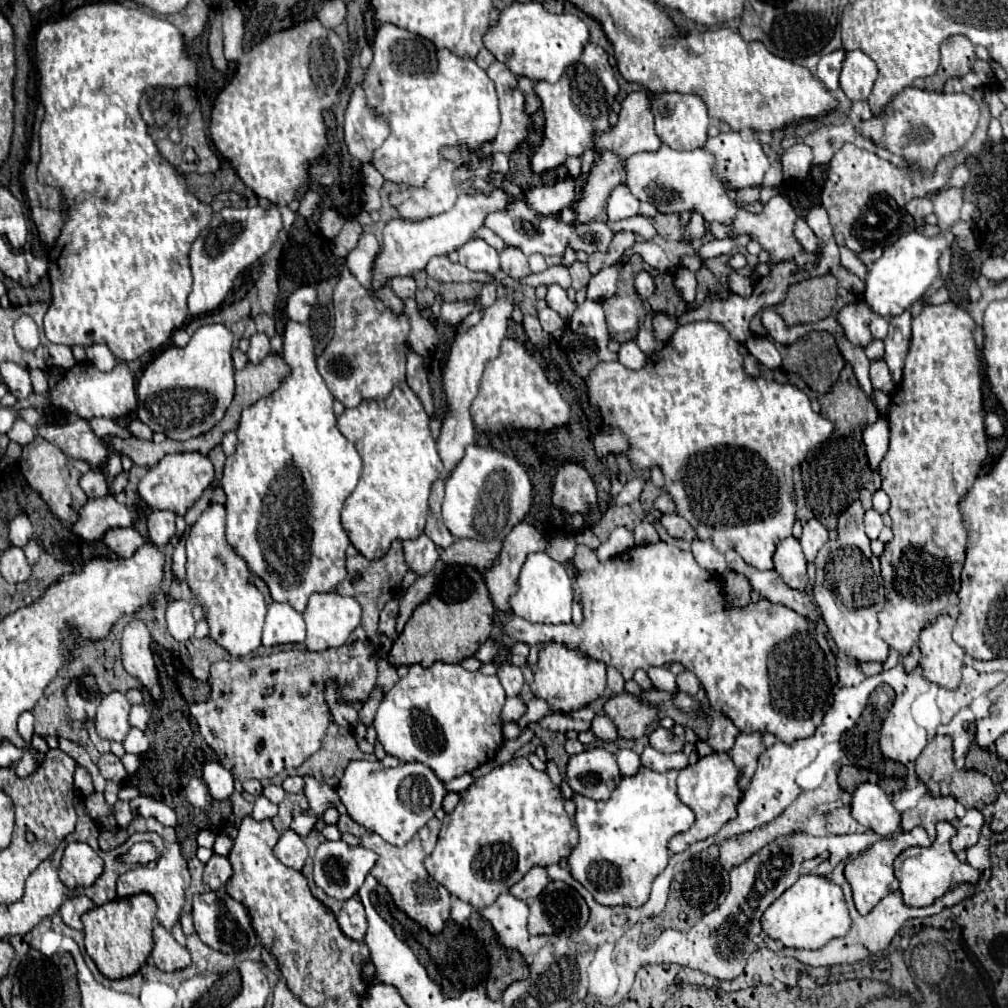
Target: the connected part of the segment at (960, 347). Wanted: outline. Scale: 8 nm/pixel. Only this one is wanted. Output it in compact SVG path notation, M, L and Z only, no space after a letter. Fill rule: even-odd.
M953 303L925 305L923 311L913 317L913 337L905 359L903 381L899 383L897 393L891 397L887 415L891 445L879 465L879 473L883 477L881 489L891 499L889 515L893 519L893 539L885 545L881 555L887 605L879 615L879 633L885 643L899 653L899 657L905 657L911 645L917 643L925 621L933 621L939 615L959 615L957 591L965 561L967 533L957 503L967 489L971 489L983 461L987 459L985 413L981 405L981 365L971 335L973 327L975 323L969 313Z

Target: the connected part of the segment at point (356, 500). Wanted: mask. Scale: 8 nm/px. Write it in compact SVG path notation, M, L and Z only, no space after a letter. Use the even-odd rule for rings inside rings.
M403 381L389 393L387 399L381 401L371 399L371 401L363 401L353 409L345 409L343 415L337 417L337 427L351 443L355 443L363 459L361 479L355 491L347 497L341 517L345 529L349 531L349 539L357 547L357 551L367 559L379 559L389 551L395 539L403 539L403 541L417 539L423 533L425 517L427 517L427 497L433 481L441 473L441 459L435 449L435 439L431 439L431 431L429 431L429 417L421 401Z

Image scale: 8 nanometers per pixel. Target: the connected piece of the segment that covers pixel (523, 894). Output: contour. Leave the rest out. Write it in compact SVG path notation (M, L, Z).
M531 867L531 871L509 889L509 893L523 901L529 901L531 897L537 897L545 889L547 881L549 881L549 877L547 877L545 867Z

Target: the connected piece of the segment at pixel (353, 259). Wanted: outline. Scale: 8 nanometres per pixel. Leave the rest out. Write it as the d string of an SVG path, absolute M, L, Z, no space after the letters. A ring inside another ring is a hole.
M363 233L361 239L359 239L359 245L345 259L349 271L359 279L359 283L365 289L371 289L371 283L373 283L373 259L379 253L381 253L379 241L373 235Z

